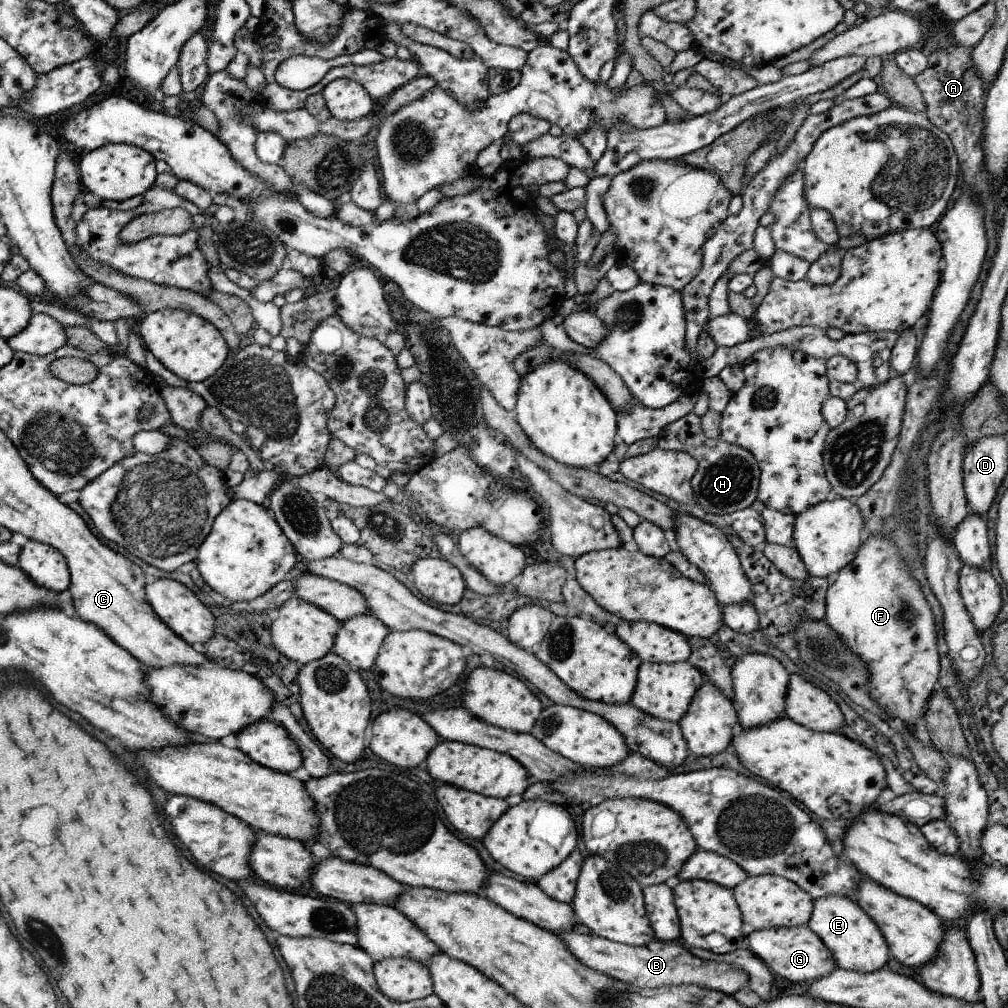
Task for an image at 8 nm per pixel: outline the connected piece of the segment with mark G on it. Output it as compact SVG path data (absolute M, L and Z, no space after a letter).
M807 924L753 931L746 937L746 941L749 950L760 958L772 973L793 983L809 984L838 968L831 950Z

